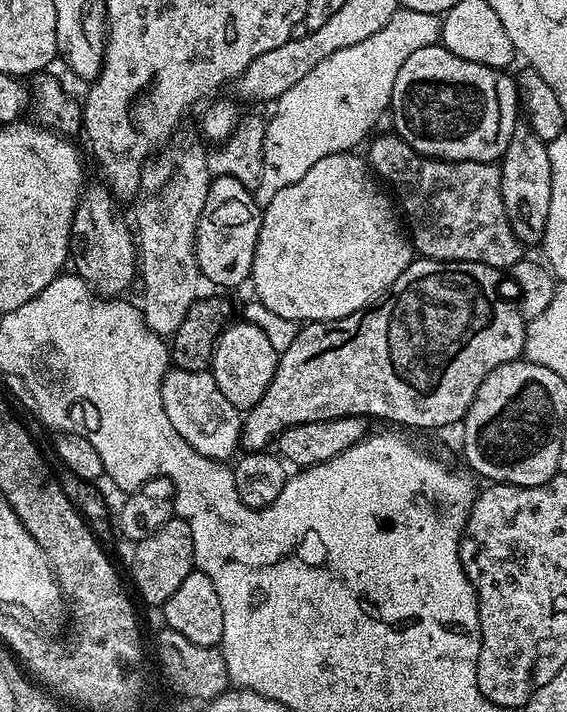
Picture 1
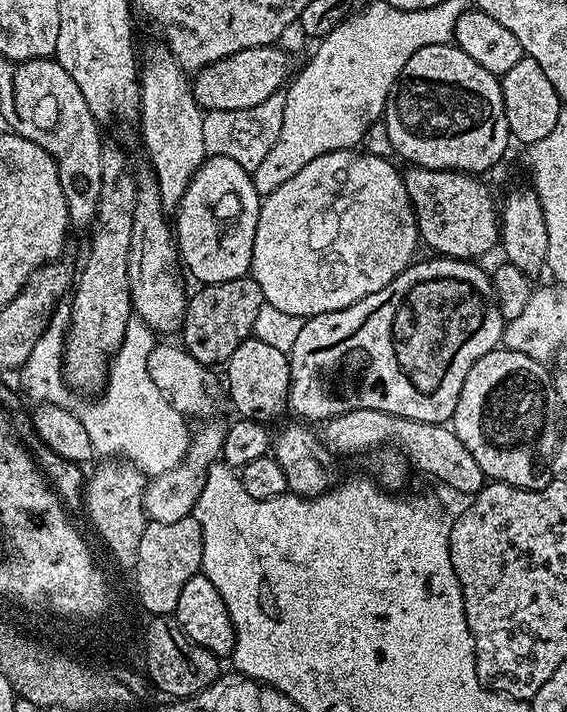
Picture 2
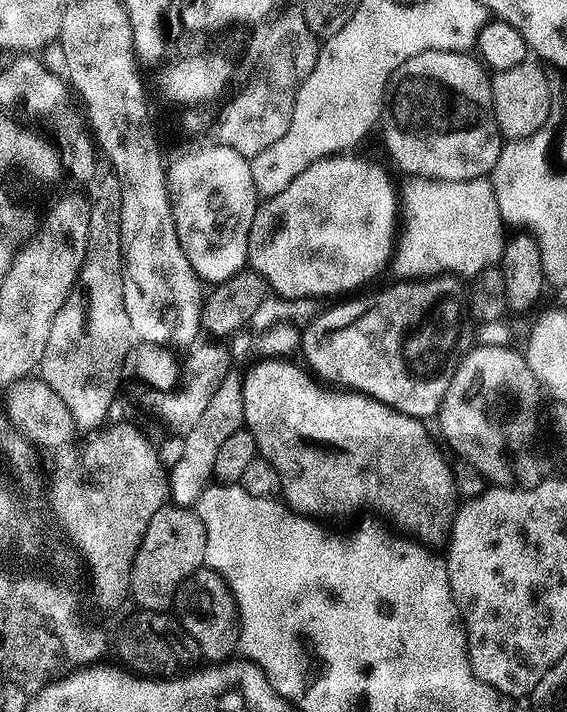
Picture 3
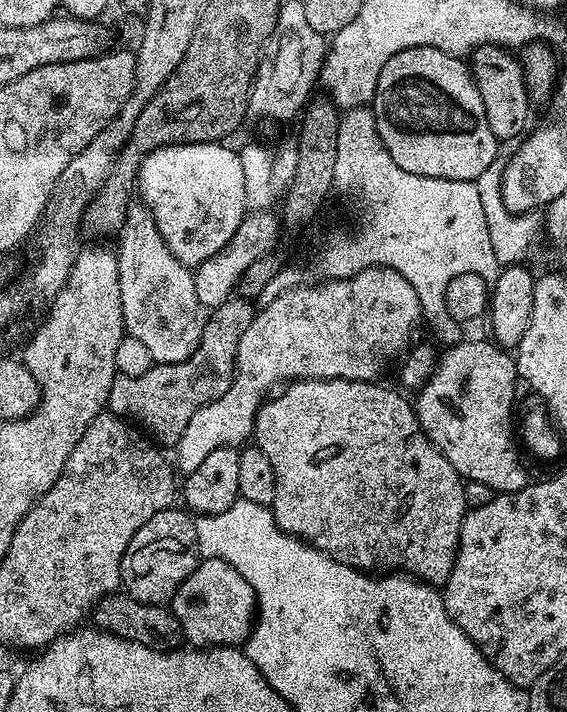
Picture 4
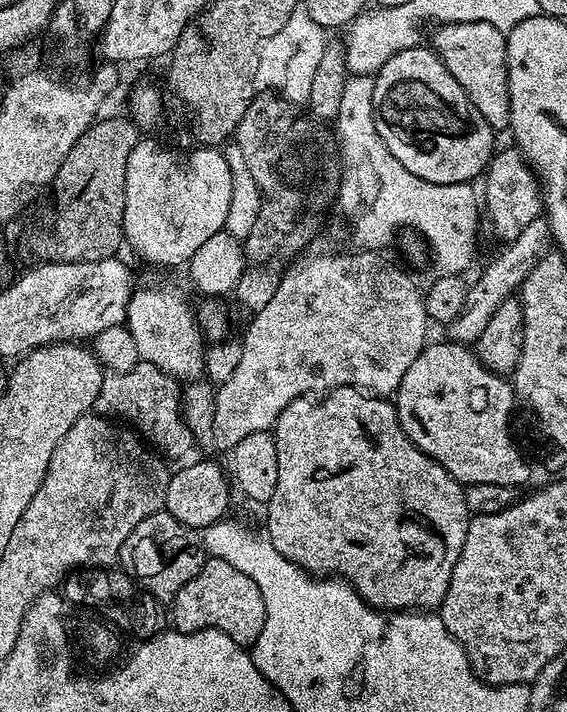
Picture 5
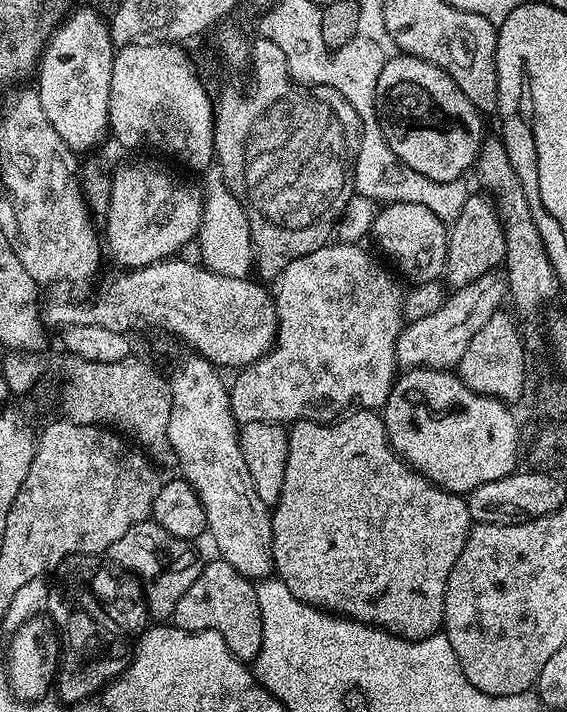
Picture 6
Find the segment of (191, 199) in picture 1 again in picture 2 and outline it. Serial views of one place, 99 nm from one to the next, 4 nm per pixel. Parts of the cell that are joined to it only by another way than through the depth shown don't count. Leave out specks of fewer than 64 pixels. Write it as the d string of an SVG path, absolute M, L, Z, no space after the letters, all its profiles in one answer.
M163 42L152 44L156 52L152 52L152 60L142 60L140 81L140 114L138 125L144 135L144 148L148 151L148 160L152 163L151 175L156 177L156 185L160 191L160 200L165 209L172 210L179 205L186 186L192 181L192 176L204 164L206 153L204 150L202 126L205 113L190 89L190 80L183 68L176 61L176 56Z

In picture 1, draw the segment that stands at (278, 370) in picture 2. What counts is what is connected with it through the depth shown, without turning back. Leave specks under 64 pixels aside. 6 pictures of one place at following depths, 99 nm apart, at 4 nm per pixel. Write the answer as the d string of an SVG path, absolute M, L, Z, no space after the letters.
M229 323L228 327L221 332L220 337L216 339L216 349L212 352L210 371L214 382L218 382L218 390L222 390L222 394L226 394L226 398L230 398L234 407L247 410L253 408L260 401L262 394L266 394L266 386L270 386L270 382L274 378L278 348L272 345L271 338L258 325L236 323Z

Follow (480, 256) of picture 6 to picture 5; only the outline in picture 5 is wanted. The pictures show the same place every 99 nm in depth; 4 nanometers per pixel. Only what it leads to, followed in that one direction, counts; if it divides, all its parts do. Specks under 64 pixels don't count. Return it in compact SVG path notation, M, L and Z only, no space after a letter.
M509 146L501 152L499 149L488 161L483 180L482 208L486 213L487 222L489 220L496 227L496 232L501 236L502 241L509 242L518 238L528 223L542 216L544 197L540 191L540 182L519 148Z

